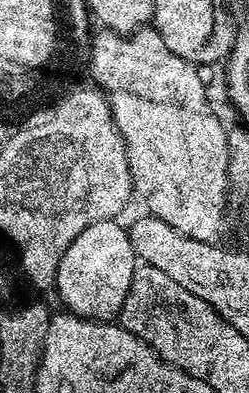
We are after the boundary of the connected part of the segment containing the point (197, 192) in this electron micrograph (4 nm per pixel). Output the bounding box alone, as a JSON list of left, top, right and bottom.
[89,29,231,244]

